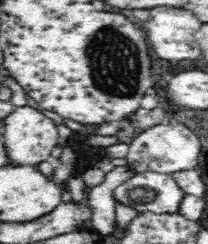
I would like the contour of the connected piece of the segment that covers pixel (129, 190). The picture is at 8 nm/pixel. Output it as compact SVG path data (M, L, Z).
M134 171L124 181L115 189L114 198L118 204L130 208L131 212L174 214L185 196L171 175L167 174Z

